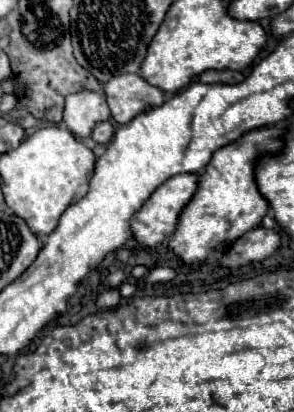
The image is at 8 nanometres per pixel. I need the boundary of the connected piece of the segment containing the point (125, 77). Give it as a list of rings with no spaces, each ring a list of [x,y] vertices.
[[[121,74],[105,84],[107,104],[117,124],[127,124],[137,114],[145,112],[145,106],[159,106],[165,96],[163,90],[151,86],[141,74]]]

